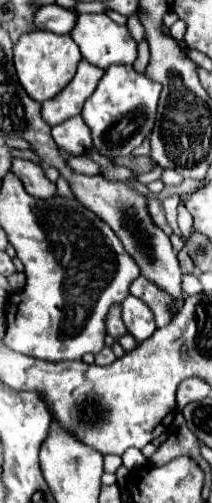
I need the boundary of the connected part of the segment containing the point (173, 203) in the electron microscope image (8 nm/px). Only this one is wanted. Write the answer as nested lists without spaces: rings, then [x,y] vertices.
[[[171,196],[169,198],[166,198],[163,201],[164,209],[166,212],[166,219],[171,227],[173,233],[177,234],[179,237],[183,239],[183,235],[178,227],[178,221],[177,221],[177,208],[179,205],[179,198],[178,196]]]

